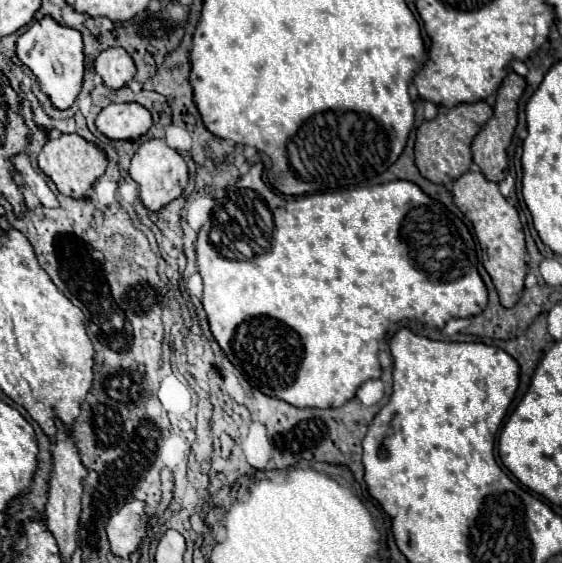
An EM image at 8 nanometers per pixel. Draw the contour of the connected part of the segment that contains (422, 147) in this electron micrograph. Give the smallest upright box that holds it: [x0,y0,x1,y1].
[415,101,493,187]

